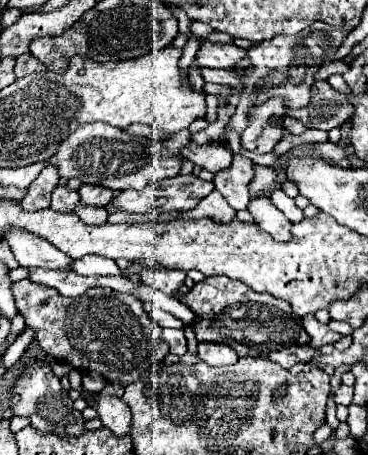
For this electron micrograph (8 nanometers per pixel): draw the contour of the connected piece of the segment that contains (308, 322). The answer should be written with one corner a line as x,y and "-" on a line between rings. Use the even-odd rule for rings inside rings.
306,314
306,316
302,316
302,326
304,326
304,330
308,330
308,334
312,336
312,348
320,348
322,344
334,344
338,338
340,338
340,334
338,332
332,332
332,330
328,330
324,324
320,324
316,318
314,318
314,314

